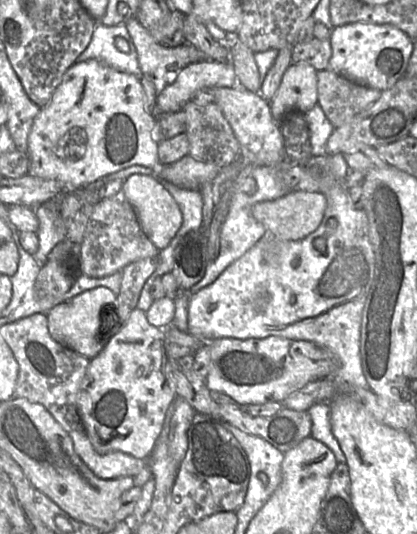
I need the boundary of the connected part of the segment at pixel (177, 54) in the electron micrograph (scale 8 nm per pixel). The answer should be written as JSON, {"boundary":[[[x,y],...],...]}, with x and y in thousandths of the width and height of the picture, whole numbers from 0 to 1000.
{"boundary":[[[321,32],[300,49],[321,79],[341,140],[369,157],[379,176],[444,125],[494,110],[453,81],[417,90],[384,82]]]}

